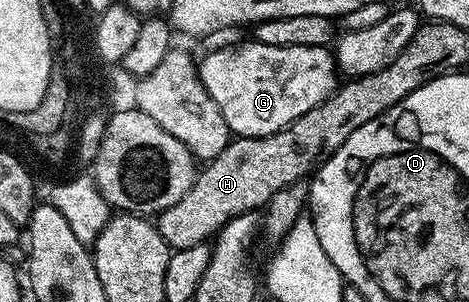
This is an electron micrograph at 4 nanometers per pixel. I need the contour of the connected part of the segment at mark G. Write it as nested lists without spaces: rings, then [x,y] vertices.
[[[247,41],[235,47],[218,47],[198,63],[198,76],[224,113],[228,129],[238,137],[264,137],[287,127],[296,117],[320,105],[340,86],[333,54],[324,47],[264,45]]]

